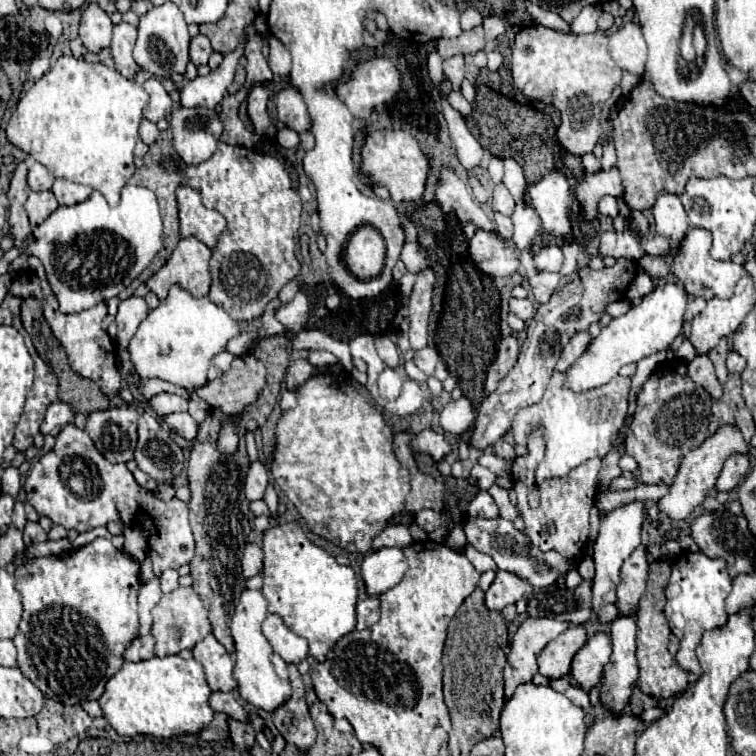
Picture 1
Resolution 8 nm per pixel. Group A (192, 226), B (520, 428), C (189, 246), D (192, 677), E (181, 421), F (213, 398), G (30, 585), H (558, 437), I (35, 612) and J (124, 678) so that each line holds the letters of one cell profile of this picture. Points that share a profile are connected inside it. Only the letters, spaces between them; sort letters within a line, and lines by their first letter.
A
B H
C
D J
E
F
G I

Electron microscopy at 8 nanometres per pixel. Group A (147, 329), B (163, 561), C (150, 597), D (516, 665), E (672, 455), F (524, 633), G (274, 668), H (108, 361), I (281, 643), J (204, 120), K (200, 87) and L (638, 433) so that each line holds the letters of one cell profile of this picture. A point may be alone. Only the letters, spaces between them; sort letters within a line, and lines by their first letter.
A
B
C
D F
E L
G
H
I
J
K

